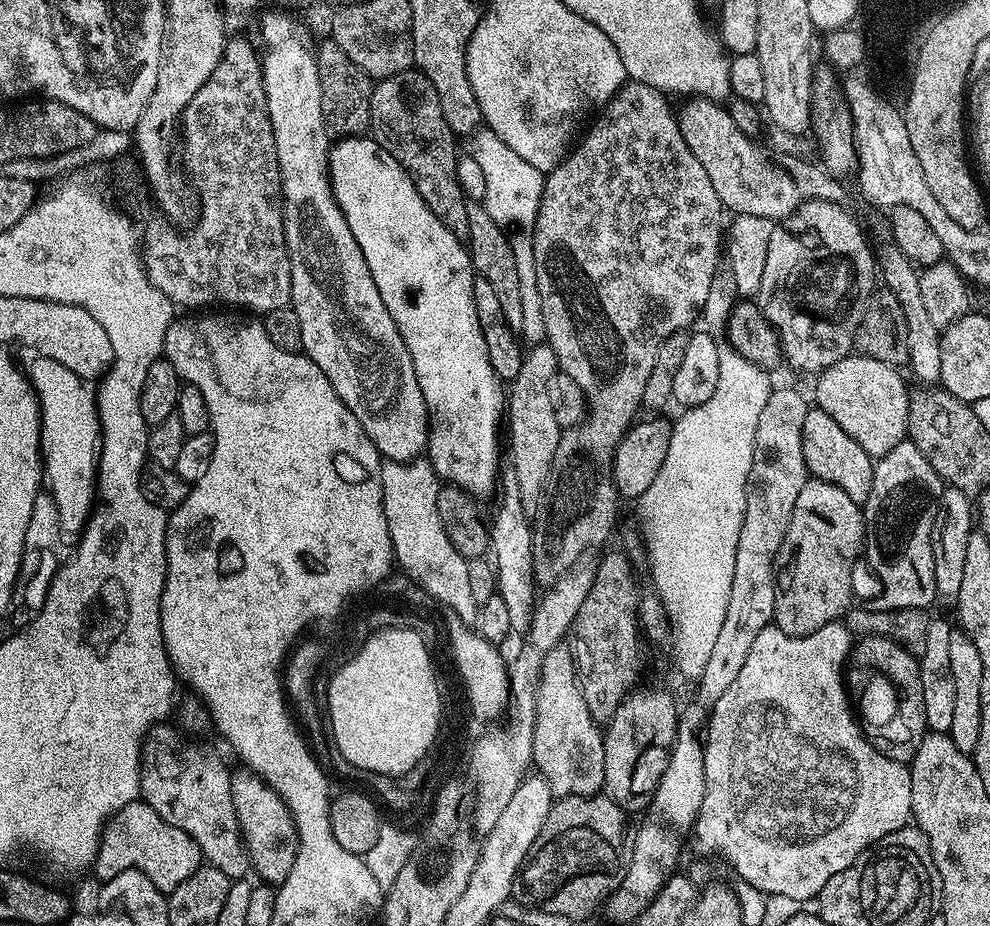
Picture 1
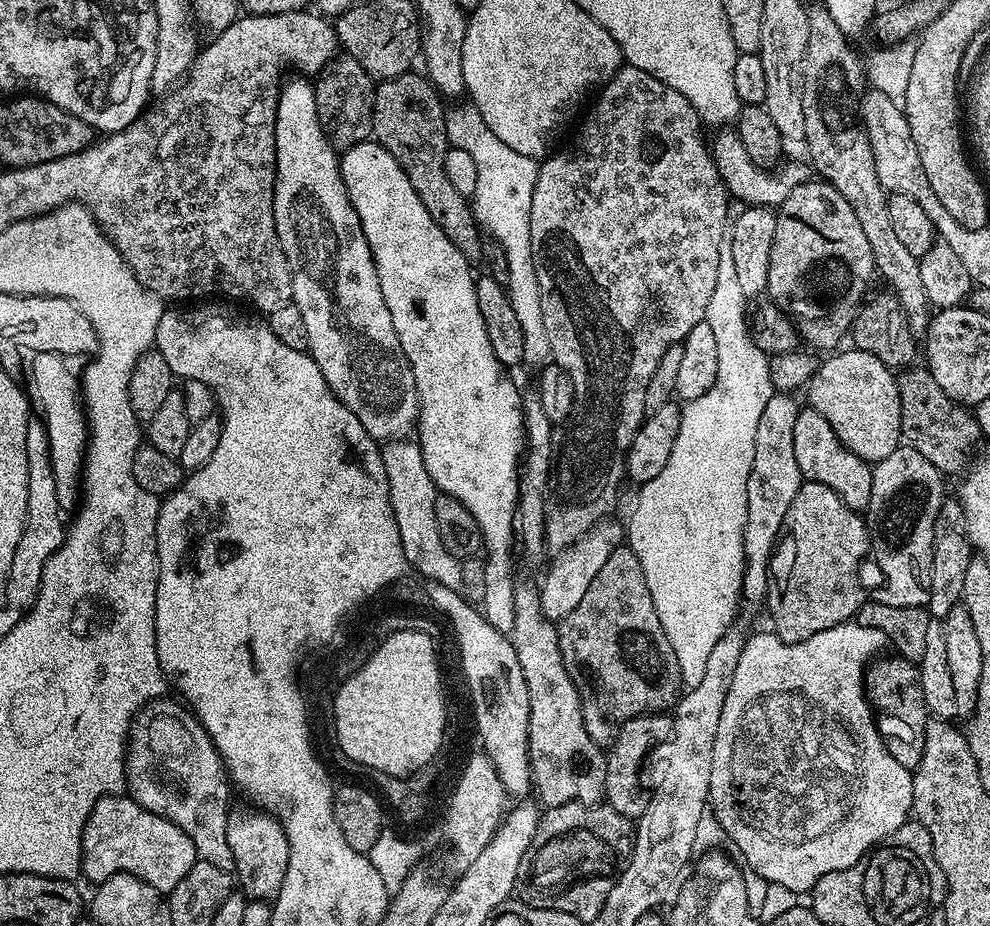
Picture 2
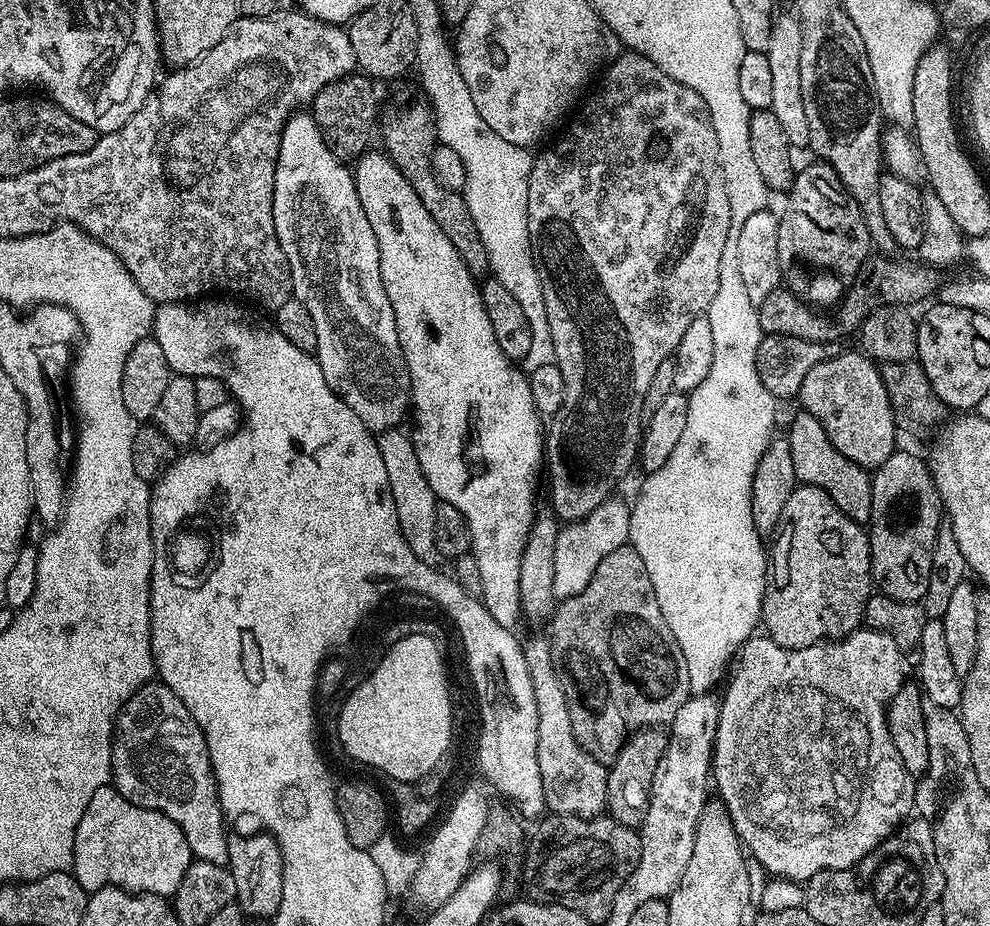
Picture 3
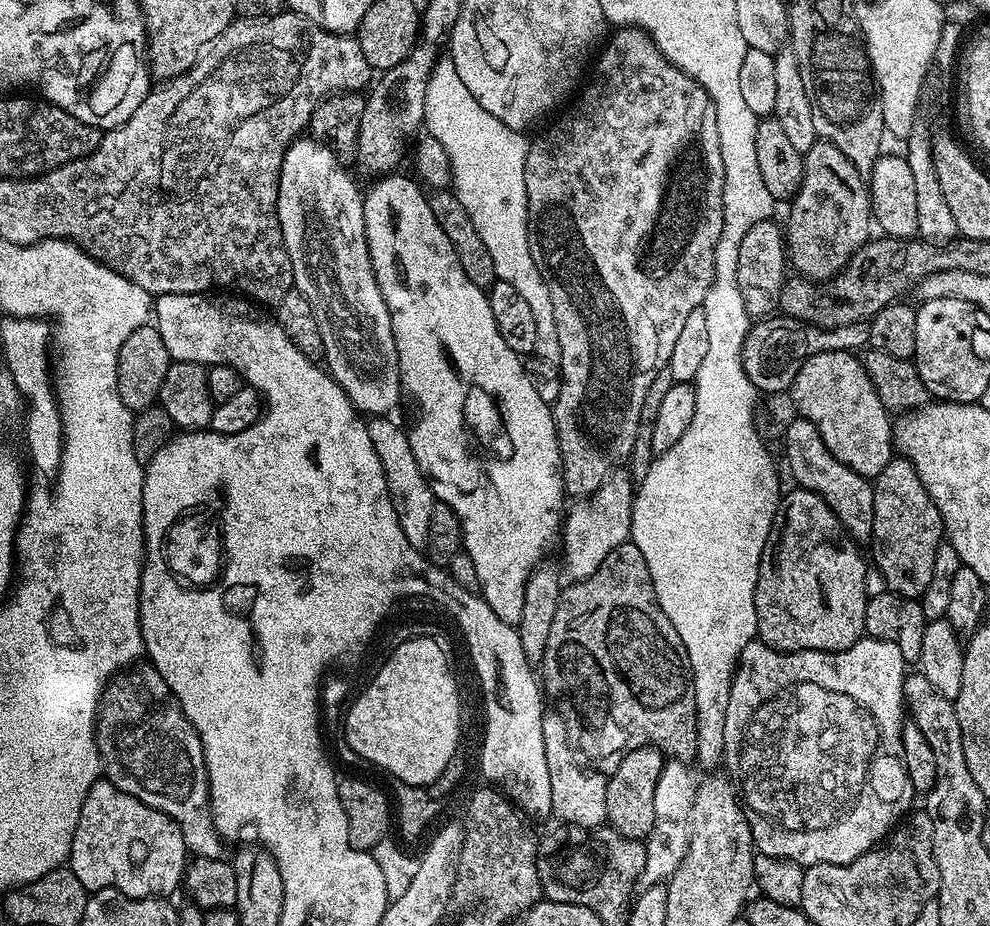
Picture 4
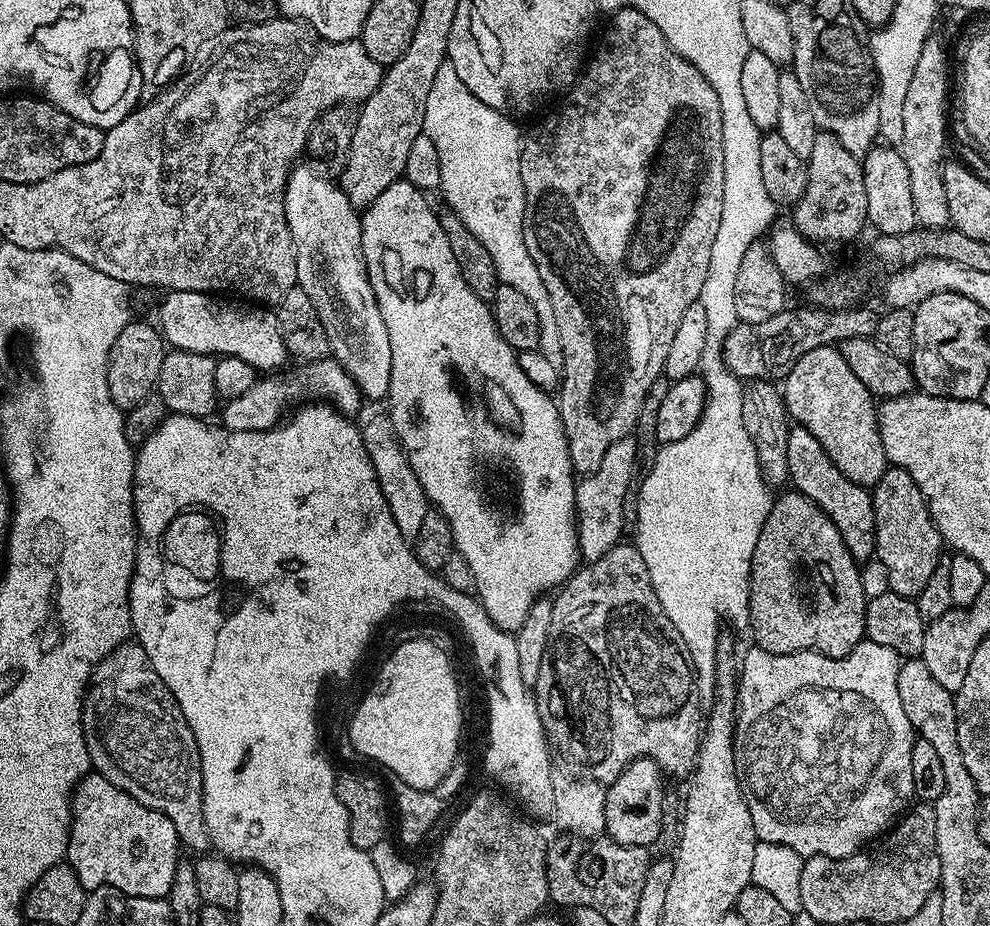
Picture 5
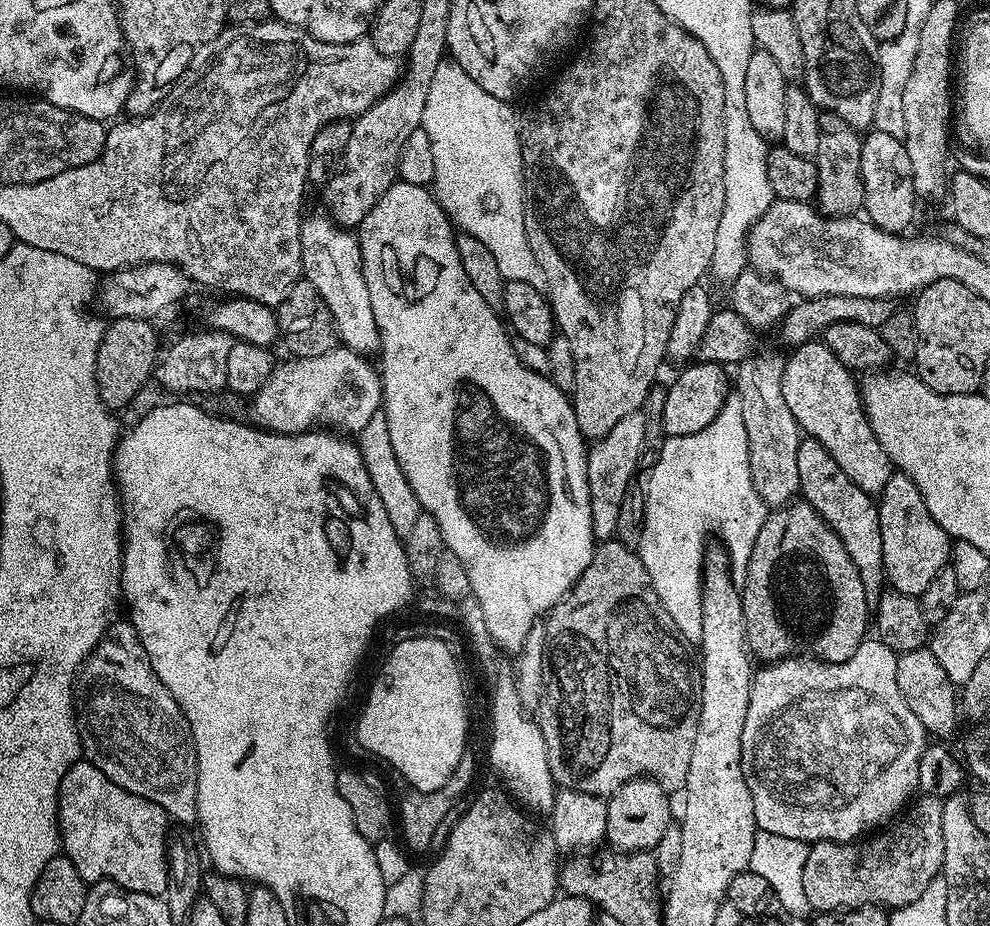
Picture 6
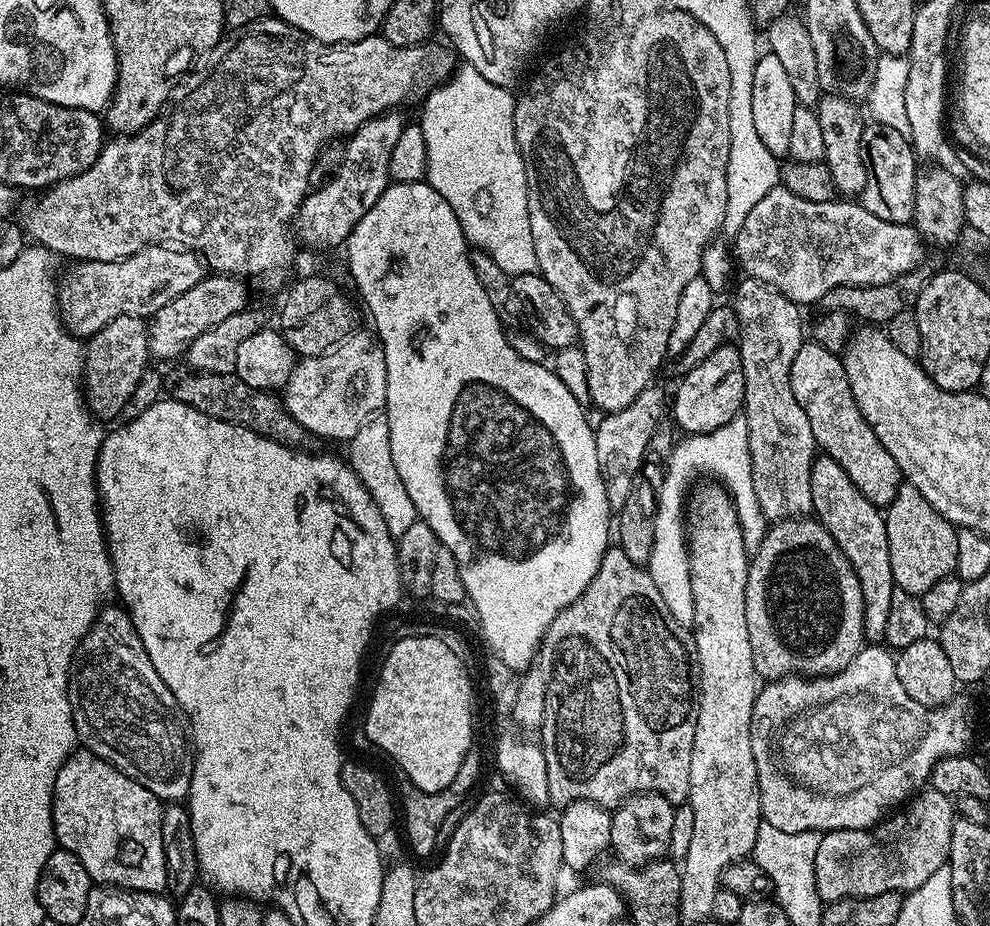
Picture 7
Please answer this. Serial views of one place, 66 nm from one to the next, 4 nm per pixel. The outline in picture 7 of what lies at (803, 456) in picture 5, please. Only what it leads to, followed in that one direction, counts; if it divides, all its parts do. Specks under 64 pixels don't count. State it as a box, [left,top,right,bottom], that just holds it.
[810,454,896,642]

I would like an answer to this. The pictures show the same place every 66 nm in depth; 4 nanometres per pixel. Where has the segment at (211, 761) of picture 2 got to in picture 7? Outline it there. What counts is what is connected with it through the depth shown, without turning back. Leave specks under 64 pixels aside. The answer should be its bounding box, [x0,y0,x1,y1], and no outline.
[68,606,194,802]

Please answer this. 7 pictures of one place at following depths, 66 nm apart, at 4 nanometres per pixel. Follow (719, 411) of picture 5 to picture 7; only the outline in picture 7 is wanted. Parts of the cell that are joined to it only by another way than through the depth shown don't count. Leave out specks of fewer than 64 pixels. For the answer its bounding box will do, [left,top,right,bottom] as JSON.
[646,415,770,629]

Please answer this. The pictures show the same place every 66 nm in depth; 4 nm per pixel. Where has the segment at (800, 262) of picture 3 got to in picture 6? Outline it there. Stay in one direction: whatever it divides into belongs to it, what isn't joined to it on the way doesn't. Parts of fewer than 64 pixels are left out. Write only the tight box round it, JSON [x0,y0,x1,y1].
[814,114,864,216]

